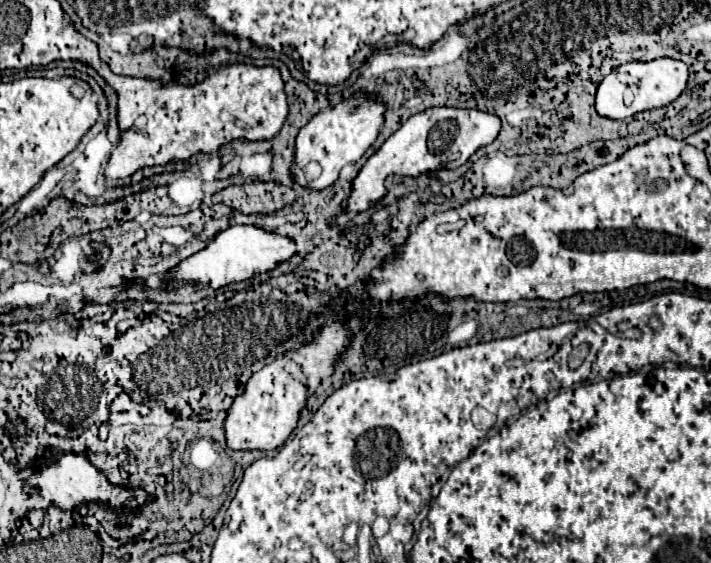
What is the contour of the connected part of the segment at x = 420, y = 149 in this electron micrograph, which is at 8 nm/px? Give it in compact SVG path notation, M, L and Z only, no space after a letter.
M434 107L424 113L412 115L396 133L392 133L384 145L368 157L360 173L354 177L350 195L344 201L344 213L342 217L336 217L330 225L340 227L340 219L348 221L362 213L372 209L376 203L380 203L386 195L386 179L390 175L402 175L402 177L418 177L436 169L458 169L462 167L480 147L490 145L500 131L500 119L490 113L482 113L476 109L452 109L452 107Z

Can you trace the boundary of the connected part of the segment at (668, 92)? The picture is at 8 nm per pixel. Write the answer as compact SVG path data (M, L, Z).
M662 57L648 63L626 63L620 69L614 69L598 87L596 93L596 111L606 119L628 119L636 113L660 109L676 101L688 85L688 67L682 61Z

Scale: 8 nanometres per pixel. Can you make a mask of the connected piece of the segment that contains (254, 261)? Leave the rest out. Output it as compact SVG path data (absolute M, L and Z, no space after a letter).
M232 225L224 231L220 231L204 249L190 255L188 259L180 261L176 267L168 269L164 275L160 275L160 287L178 287L184 283L192 283L198 287L208 289L224 289L230 283L250 281L256 275L274 271L280 263L290 261L298 253L298 247L294 239L280 235L276 231L266 231L256 225Z

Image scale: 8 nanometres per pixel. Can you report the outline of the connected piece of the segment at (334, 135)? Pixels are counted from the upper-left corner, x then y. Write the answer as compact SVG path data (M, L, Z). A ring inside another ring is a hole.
M362 93L312 117L312 121L308 125L304 125L296 137L294 165L290 169L294 183L298 183L300 187L310 187L312 191L322 191L322 189L334 185L342 167L360 161L360 157L366 153L366 149L376 141L382 123L384 123L384 105L378 105L372 97L364 97ZM310 161L316 161L322 167L322 175L316 177L312 181L312 185L308 185L308 181L302 173L302 167L308 165Z

